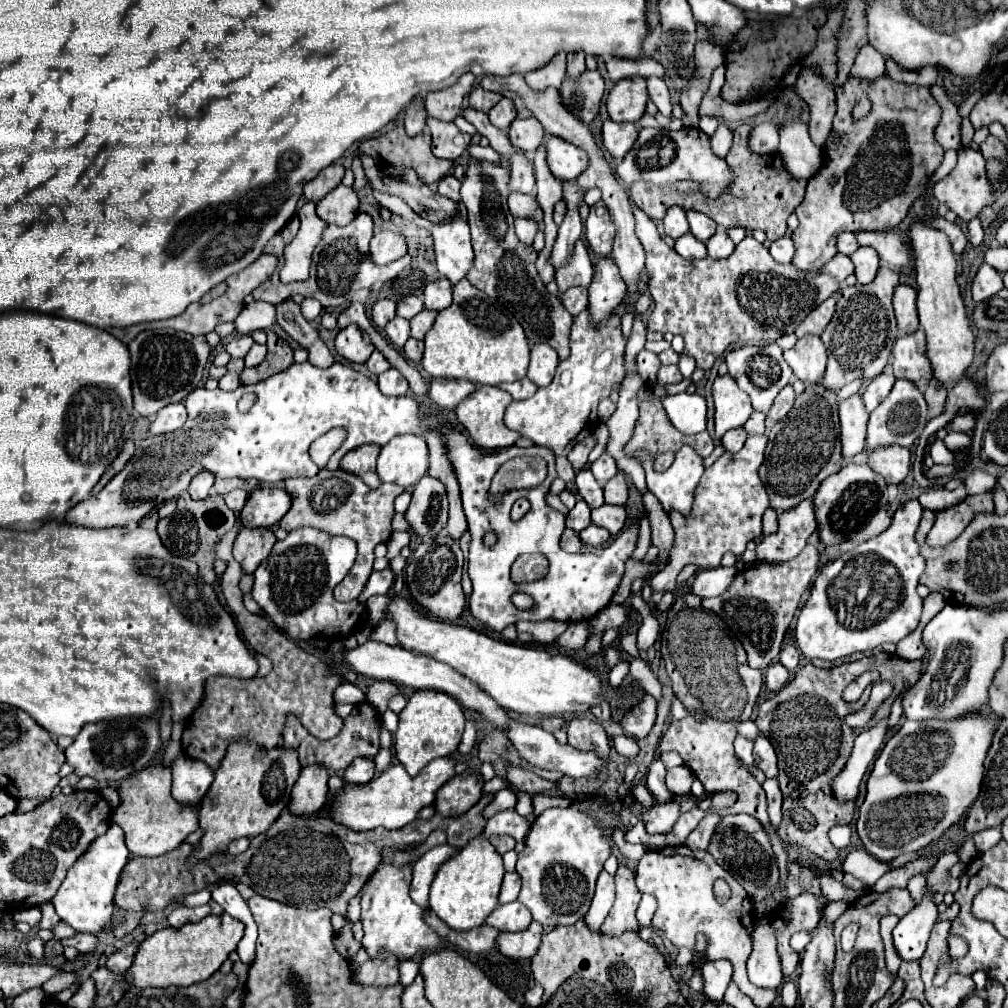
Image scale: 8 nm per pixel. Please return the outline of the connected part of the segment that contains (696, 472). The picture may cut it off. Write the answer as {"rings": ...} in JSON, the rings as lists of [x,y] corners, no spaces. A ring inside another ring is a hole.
{"rings":[[[682,446],[682,448],[676,452],[674,464],[672,464],[666,472],[654,472],[654,459],[649,452],[639,450],[633,457],[642,464],[648,490],[660,500],[662,508],[664,508],[666,512],[678,510],[678,512],[682,512],[684,516],[690,514],[690,510],[692,510],[692,500],[694,500],[694,490],[696,490],[696,486],[698,486],[698,482],[700,482],[700,478],[702,478],[702,472],[704,472],[702,458],[700,458],[690,446]]]}

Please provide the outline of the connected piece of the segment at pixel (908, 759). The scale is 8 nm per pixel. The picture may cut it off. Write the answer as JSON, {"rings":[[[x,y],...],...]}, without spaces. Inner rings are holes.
{"rings":[[[970,714],[952,722],[904,720],[902,728],[886,742],[878,760],[874,762],[874,770],[870,772],[866,784],[866,798],[860,806],[856,820],[858,836],[872,856],[882,862],[890,862],[900,854],[918,852],[932,840],[938,840],[944,830],[948,830],[954,822],[960,820],[968,806],[978,798],[984,774],[982,762],[986,758],[998,722],[998,718],[990,718],[984,714]]]}

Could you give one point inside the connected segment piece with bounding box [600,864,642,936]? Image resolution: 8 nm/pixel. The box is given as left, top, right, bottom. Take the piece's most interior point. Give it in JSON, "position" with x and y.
{"position":[622,917]}

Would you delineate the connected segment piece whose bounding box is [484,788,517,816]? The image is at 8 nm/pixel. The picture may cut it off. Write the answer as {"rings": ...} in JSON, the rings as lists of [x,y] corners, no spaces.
{"rings":[[[508,788],[500,790],[494,795],[494,799],[488,804],[488,808],[484,810],[484,814],[492,816],[492,814],[496,814],[499,811],[513,809],[516,803],[517,797],[512,790]]]}

